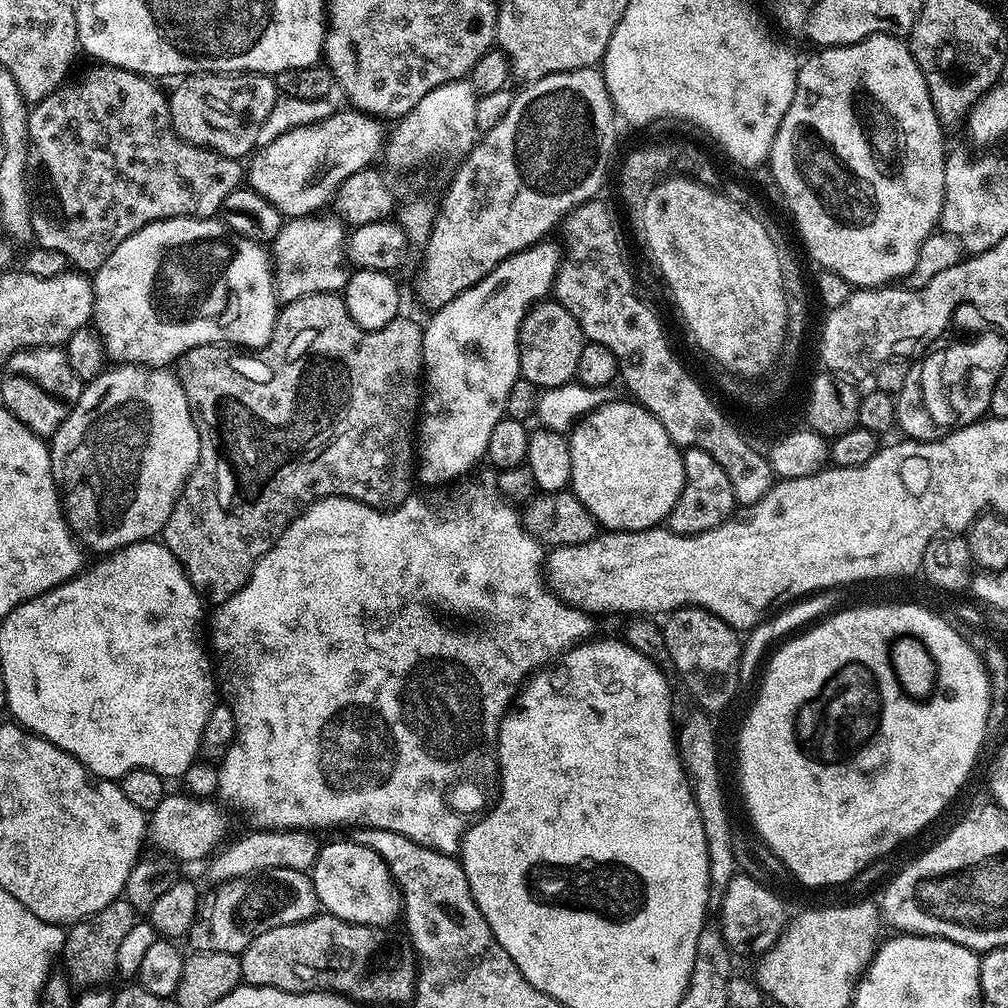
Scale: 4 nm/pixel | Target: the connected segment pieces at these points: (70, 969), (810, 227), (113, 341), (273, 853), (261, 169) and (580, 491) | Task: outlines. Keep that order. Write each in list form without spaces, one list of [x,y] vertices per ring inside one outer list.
[[[121,898],[110,902],[110,906],[102,906],[98,914],[87,916],[77,924],[67,929],[64,937],[62,957],[66,962],[64,966],[66,975],[73,985],[76,986],[100,986],[111,976],[117,975],[116,963],[118,962],[118,949],[126,938],[130,926],[138,923],[136,908],[128,901],[128,898]]]
[[[879,32],[876,36],[867,36],[856,44],[844,44],[840,48],[820,48],[817,56],[799,65],[796,74],[796,89],[790,102],[790,110],[778,126],[774,146],[770,157],[770,169],[778,187],[788,199],[788,208],[796,219],[796,228],[808,247],[808,252],[821,265],[823,271],[838,274],[850,286],[857,289],[882,288],[893,282],[903,281],[914,270],[922,242],[931,232],[937,231],[940,211],[944,201],[944,148],[945,129],[936,117],[934,106],[930,102],[928,87],[922,70],[916,65],[907,43],[899,35]]]
[[[176,216],[172,220],[159,220],[148,224],[142,230],[130,234],[130,238],[126,238],[126,242],[122,242],[122,246],[118,246],[118,250],[114,250],[114,254],[110,254],[110,258],[106,258],[106,262],[102,262],[102,266],[94,274],[92,293],[96,299],[96,305],[92,308],[94,327],[100,333],[107,359],[116,364],[168,366],[179,360],[186,350],[194,350],[194,346],[207,344],[239,346],[244,350],[264,348],[270,342],[278,315],[274,261],[269,249],[256,240],[238,235],[220,218],[198,220],[195,216]]]
[[[260,830],[264,832],[248,832],[236,841],[225,843],[207,861],[208,880],[212,886],[225,884],[227,880],[254,876],[257,872],[270,870],[298,870],[311,873],[315,866],[318,841],[306,830]]]
[[[333,111],[324,120],[290,130],[274,138],[274,142],[263,145],[251,157],[252,165],[247,165],[247,187],[262,194],[285,218],[319,213],[323,209],[320,207],[335,197],[346,178],[369,167],[380,147],[383,149],[386,144],[386,128],[384,132],[380,125],[383,123],[377,117],[366,112],[347,111]]]
[[[613,398],[601,408],[595,408],[589,416],[584,416],[571,429],[568,436],[570,446],[570,470],[572,483],[570,490],[594,514],[597,525],[609,532],[637,532],[663,525],[678,494],[684,489],[684,454],[666,434],[662,422],[647,412],[640,403],[631,399]]]

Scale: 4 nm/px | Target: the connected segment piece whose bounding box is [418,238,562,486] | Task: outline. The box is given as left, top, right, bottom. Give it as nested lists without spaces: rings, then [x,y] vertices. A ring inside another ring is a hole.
[[[545,238],[538,244],[531,244],[526,250],[522,250],[518,254],[514,254],[510,258],[506,258],[494,270],[490,270],[490,274],[486,274],[486,278],[482,278],[482,282],[478,282],[474,286],[470,286],[462,294],[458,294],[458,298],[454,298],[450,302],[446,302],[446,306],[435,309],[431,313],[432,321],[427,325],[423,325],[424,334],[424,363],[422,365],[422,415],[418,420],[418,480],[424,486],[443,486],[451,484],[471,473],[479,460],[483,461],[488,455],[488,443],[490,442],[490,434],[494,431],[494,426],[498,426],[498,422],[505,419],[507,410],[507,398],[510,396],[511,388],[516,380],[521,379],[520,375],[520,327],[524,321],[524,316],[529,308],[534,304],[540,303],[553,291],[556,283],[556,275],[560,272],[560,261],[562,259],[561,245],[551,244],[551,239]]]

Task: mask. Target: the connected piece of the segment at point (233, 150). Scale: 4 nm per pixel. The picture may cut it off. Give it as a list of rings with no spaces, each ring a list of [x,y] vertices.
[[[197,72],[183,77],[177,84],[180,85],[173,92],[170,92],[168,96],[168,109],[172,119],[172,129],[188,144],[196,144],[199,148],[208,148],[212,152],[217,152],[220,156],[244,158],[244,155],[246,155],[245,157],[247,157],[257,147],[258,130],[262,130],[262,122],[266,122],[266,118],[270,118],[270,110],[274,110],[274,102],[278,99],[275,79],[271,75],[262,72]]]

